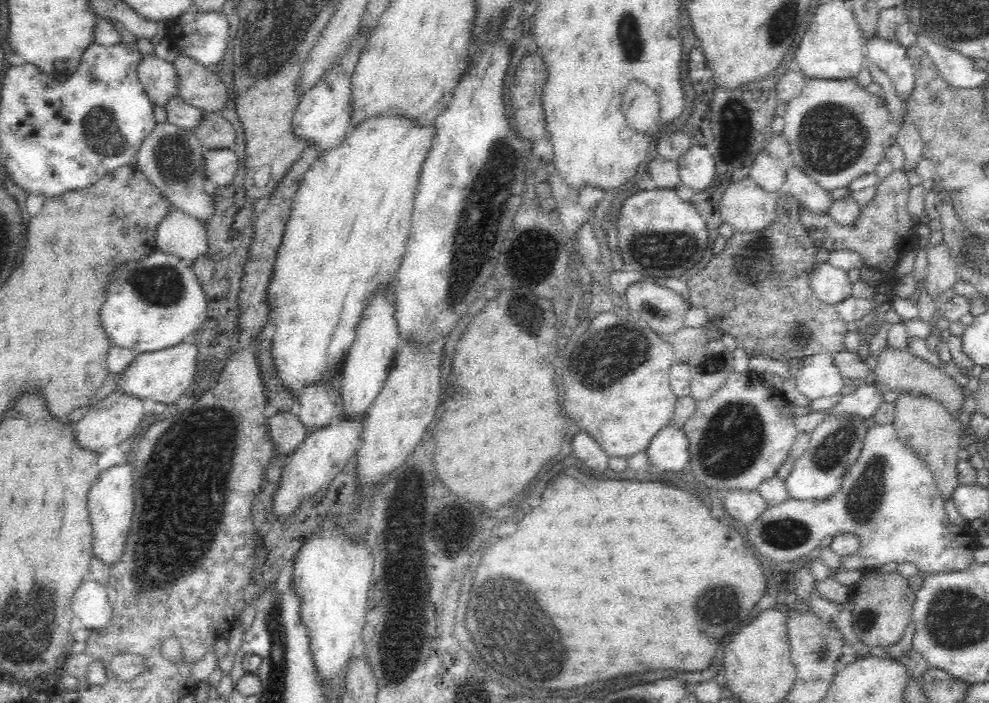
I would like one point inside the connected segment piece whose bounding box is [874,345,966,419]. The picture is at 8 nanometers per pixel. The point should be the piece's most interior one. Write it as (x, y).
(901, 372)

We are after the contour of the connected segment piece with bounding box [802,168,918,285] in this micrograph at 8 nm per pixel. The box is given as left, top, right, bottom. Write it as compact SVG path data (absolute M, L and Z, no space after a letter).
M895 169L883 182L877 186L877 192L861 210L861 216L854 227L838 227L830 214L816 215L806 209L802 210L802 227L811 240L815 241L816 247L832 250L856 250L862 257L863 265L875 268L883 274L881 284L890 284L895 264L904 258L906 244L913 240L912 229L917 226L917 221L910 218L907 210L907 203L911 192L911 185L908 182L908 174L903 170Z

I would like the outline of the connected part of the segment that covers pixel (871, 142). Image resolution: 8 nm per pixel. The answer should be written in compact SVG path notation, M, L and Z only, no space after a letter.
M854 78L844 80L807 79L802 94L791 98L786 103L783 116L785 125L782 135L788 141L793 166L828 193L837 188L848 188L862 174L875 171L876 166L888 158L888 154L885 154L883 150L898 134L898 127L893 123L886 105L886 101L882 97L871 95L866 87L858 86Z

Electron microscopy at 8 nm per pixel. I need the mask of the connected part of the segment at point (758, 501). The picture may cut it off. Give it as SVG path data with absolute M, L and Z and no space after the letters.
M730 490L722 497L724 502L724 512L728 512L734 521L740 521L750 526L762 514L768 510L768 502L760 495L758 490Z

